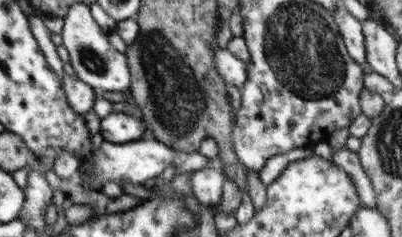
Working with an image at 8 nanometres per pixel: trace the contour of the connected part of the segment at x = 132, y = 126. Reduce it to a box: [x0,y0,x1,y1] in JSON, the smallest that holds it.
[100,113,144,144]

